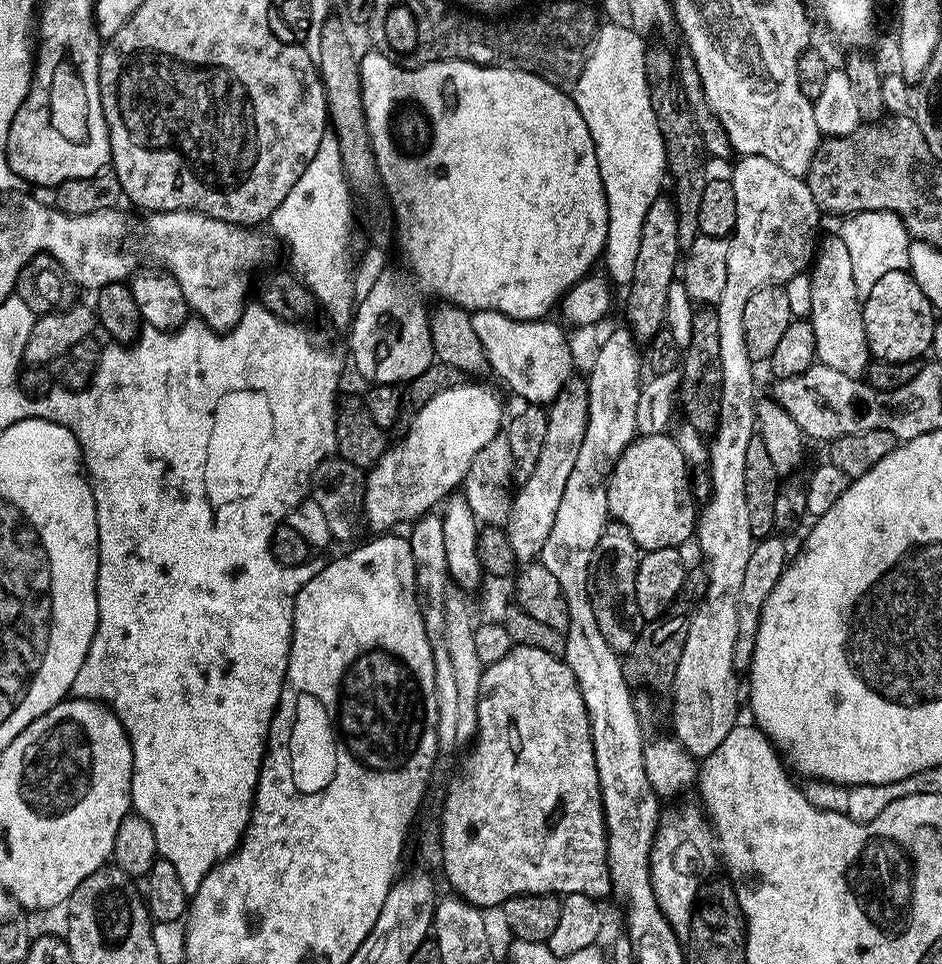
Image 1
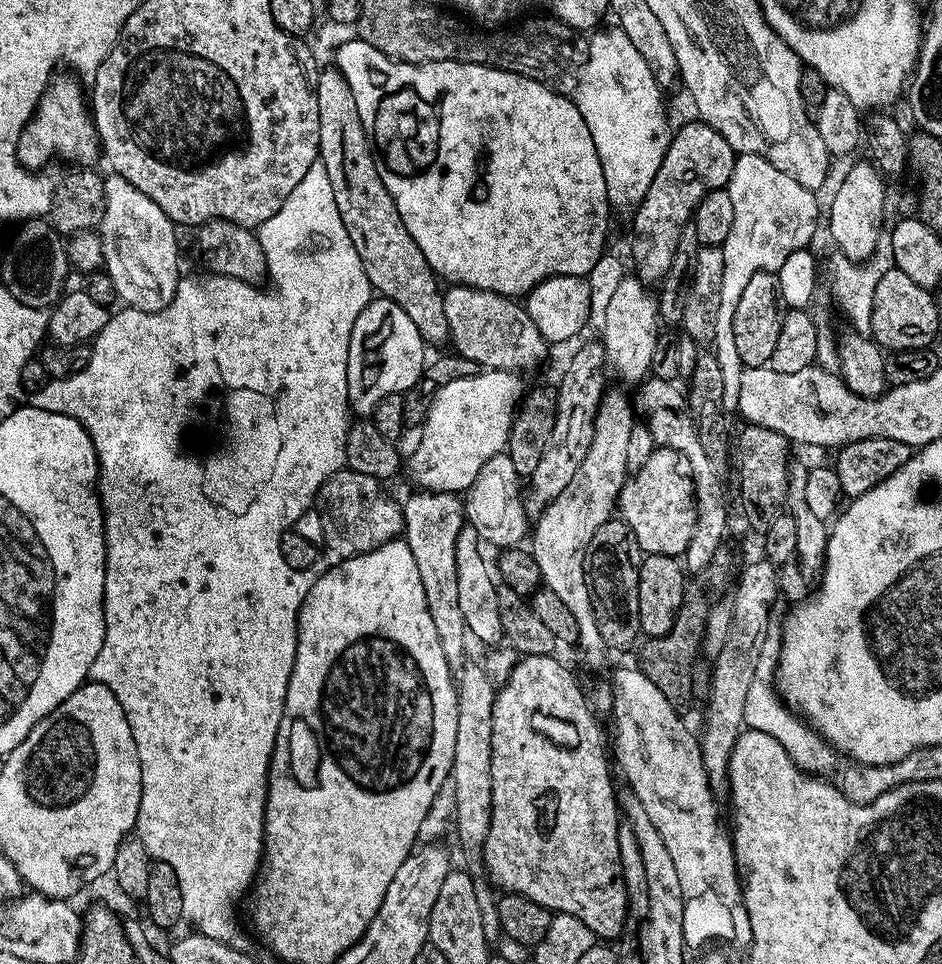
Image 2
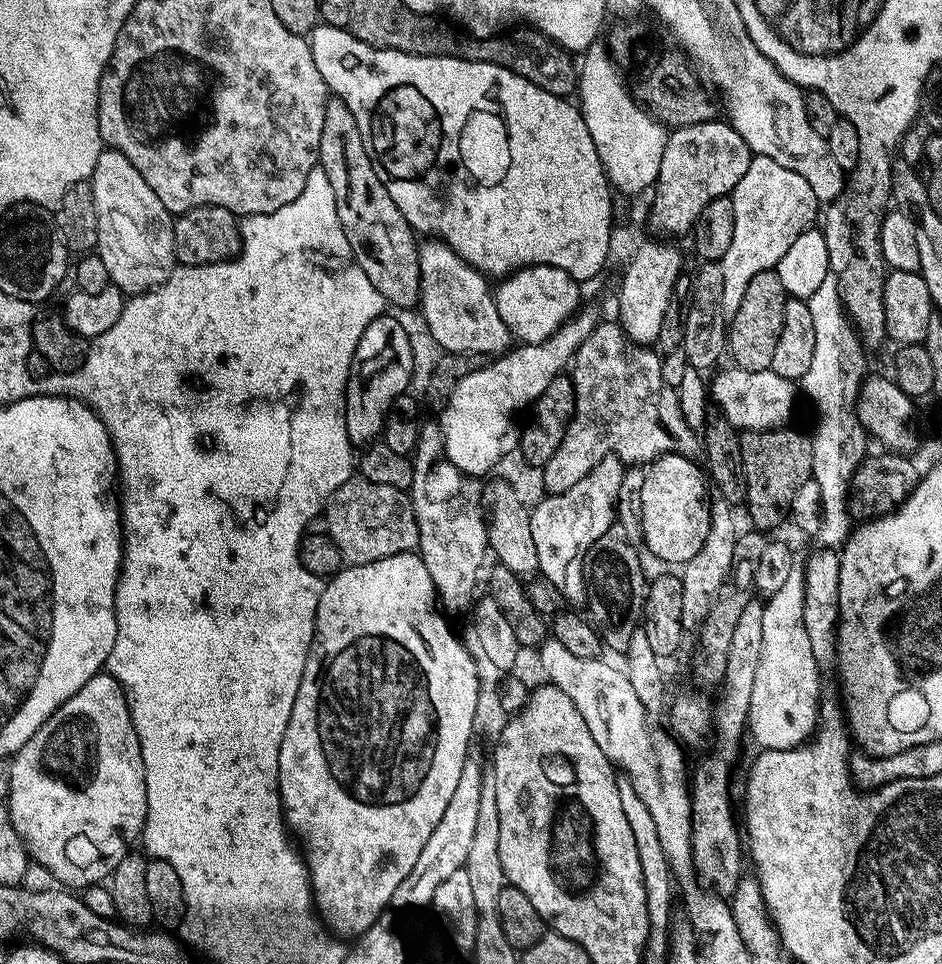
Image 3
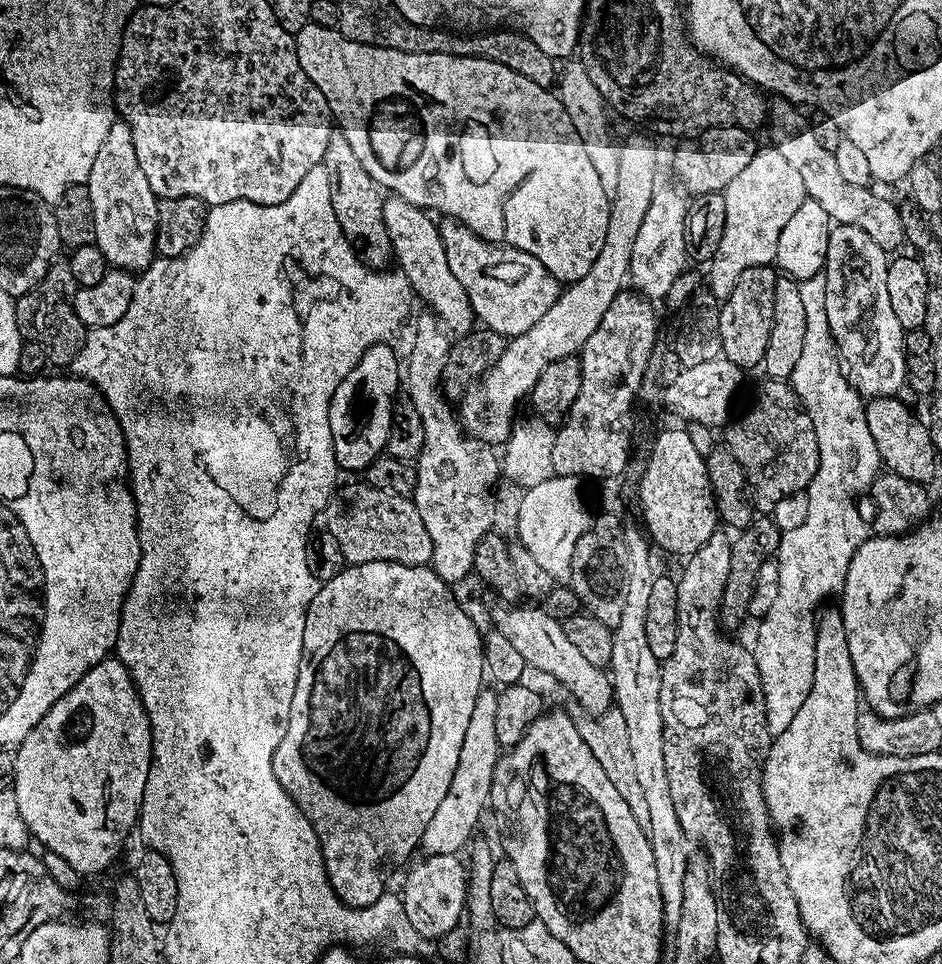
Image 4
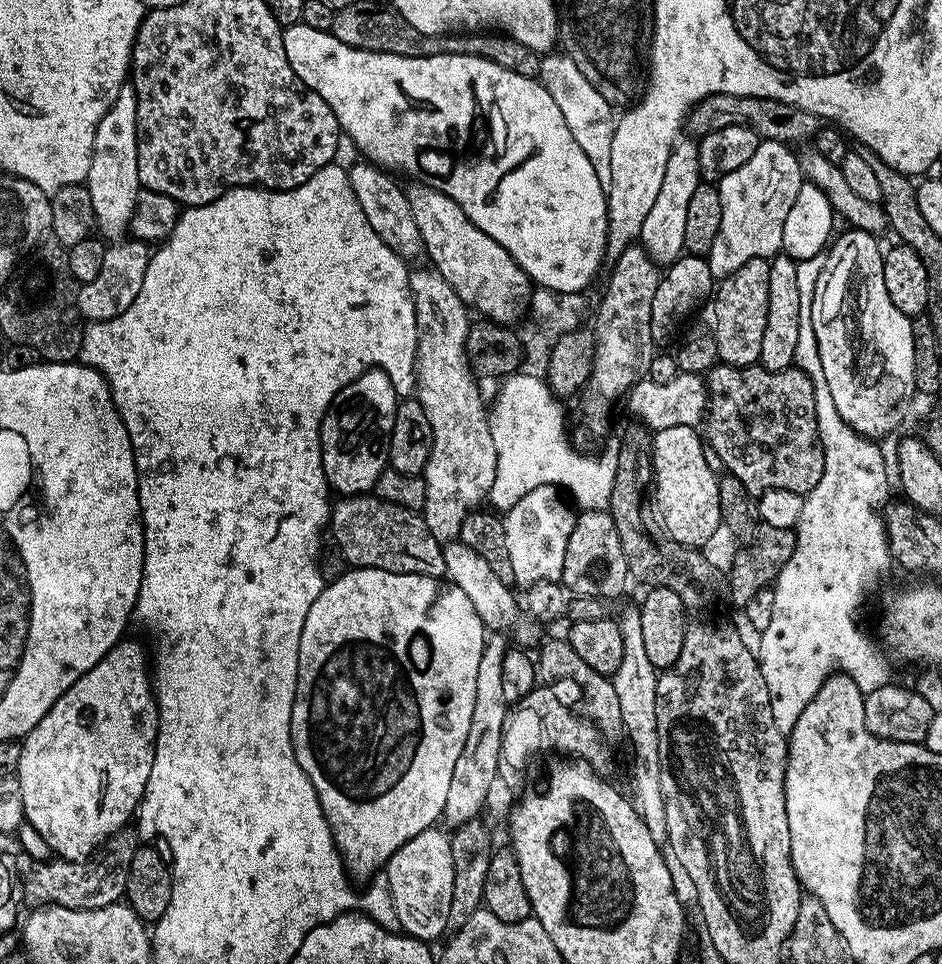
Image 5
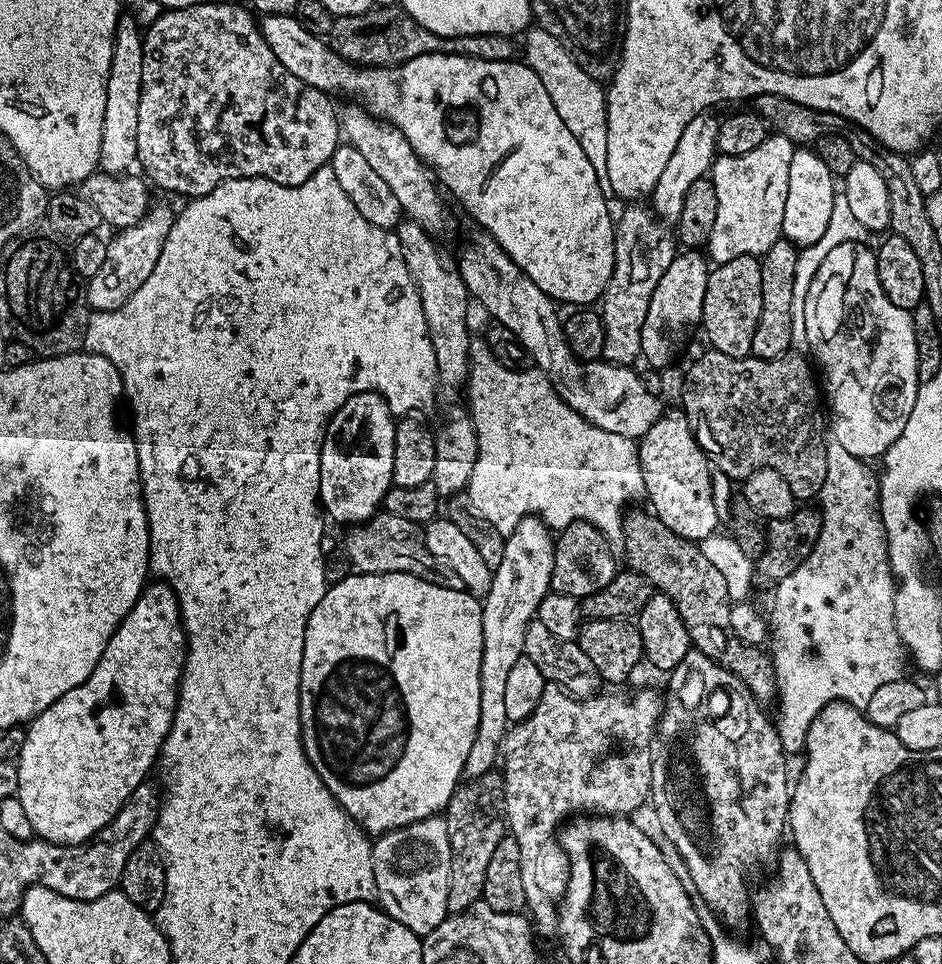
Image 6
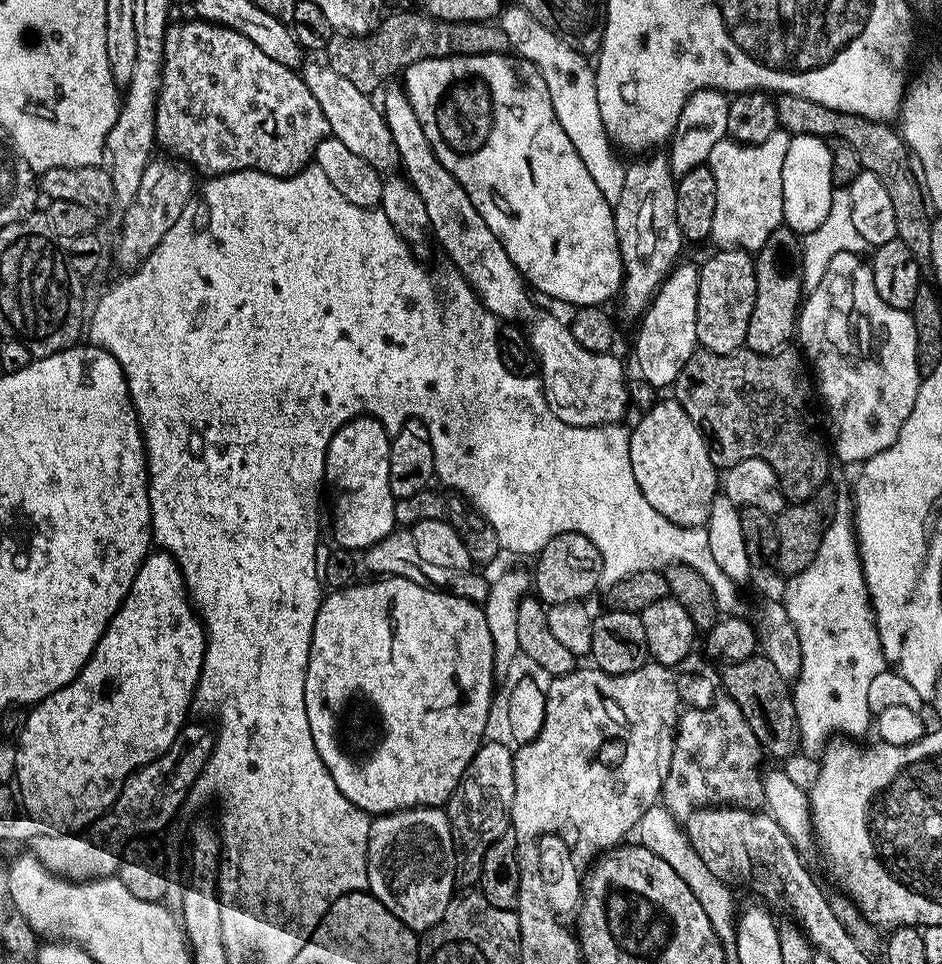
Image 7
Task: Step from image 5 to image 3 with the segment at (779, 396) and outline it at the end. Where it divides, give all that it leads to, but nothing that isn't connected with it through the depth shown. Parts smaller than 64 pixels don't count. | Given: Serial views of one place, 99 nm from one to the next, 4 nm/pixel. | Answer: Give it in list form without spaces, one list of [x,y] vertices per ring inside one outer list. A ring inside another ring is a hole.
[[[792,426],[780,428],[763,428],[760,432],[740,432],[740,449],[742,450],[742,470],[746,482],[746,494],[743,503],[748,504],[748,516],[752,519],[751,527],[757,530],[772,528],[780,519],[785,519],[798,486],[812,475],[812,441],[807,435],[795,432]]]

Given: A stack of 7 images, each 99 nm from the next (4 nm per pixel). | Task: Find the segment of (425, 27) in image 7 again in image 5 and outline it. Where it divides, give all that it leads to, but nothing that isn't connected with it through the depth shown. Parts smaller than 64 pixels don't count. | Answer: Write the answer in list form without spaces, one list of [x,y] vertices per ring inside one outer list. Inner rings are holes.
[[[353,2],[350,6],[336,9],[332,35],[338,38],[338,42],[346,42],[346,46],[351,48],[361,48],[367,52],[381,52],[382,54],[398,54],[399,56],[409,56],[410,58],[430,58],[431,56],[480,56],[483,60],[494,62],[506,70],[514,70],[514,74],[535,77],[540,71],[541,57],[522,42],[518,42],[507,34],[485,34],[484,32],[473,32],[471,34],[449,34],[447,36],[435,36],[434,34],[422,34],[422,30],[414,30],[402,14],[398,14],[396,9],[384,4],[360,4]]]

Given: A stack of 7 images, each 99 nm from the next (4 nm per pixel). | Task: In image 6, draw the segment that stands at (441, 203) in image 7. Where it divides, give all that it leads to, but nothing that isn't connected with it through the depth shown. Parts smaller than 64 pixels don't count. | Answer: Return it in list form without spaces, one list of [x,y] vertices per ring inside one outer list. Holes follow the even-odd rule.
[[[476,230],[476,233],[469,238],[468,245],[460,252],[458,267],[462,282],[466,282],[468,287],[469,297],[475,303],[477,300],[478,303],[484,304],[485,310],[493,316],[491,319],[495,323],[506,326],[506,330],[510,330],[510,334],[518,338],[518,342],[528,351],[529,361],[538,371],[546,374],[550,386],[554,388],[558,398],[566,402],[570,410],[577,412],[586,422],[602,430],[610,430],[610,434],[622,434],[622,438],[627,440],[639,441],[640,437],[646,434],[646,430],[650,430],[650,426],[658,422],[658,418],[662,415],[659,400],[661,397],[655,392],[646,390],[641,373],[637,370],[635,372],[635,367],[614,364],[603,358],[599,360],[578,359],[566,342],[562,316],[561,313],[556,313],[557,305],[552,297],[546,295],[538,286],[534,286],[531,278],[505,254],[502,246],[498,246],[498,242],[489,232]]]

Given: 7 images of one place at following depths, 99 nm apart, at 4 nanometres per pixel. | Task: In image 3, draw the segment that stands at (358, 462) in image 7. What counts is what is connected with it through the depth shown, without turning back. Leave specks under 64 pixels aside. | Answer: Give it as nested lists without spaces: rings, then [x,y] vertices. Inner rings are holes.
[[[385,314],[378,317],[378,319],[370,322],[366,326],[364,333],[362,334],[358,346],[354,350],[354,358],[352,359],[352,365],[348,371],[348,385],[344,388],[344,413],[346,414],[346,430],[348,431],[348,438],[356,446],[367,446],[377,439],[383,433],[384,430],[384,416],[388,413],[388,409],[392,407],[392,403],[395,402],[398,396],[403,396],[409,391],[408,383],[412,380],[412,344],[408,341],[408,332],[395,320],[391,314]]]

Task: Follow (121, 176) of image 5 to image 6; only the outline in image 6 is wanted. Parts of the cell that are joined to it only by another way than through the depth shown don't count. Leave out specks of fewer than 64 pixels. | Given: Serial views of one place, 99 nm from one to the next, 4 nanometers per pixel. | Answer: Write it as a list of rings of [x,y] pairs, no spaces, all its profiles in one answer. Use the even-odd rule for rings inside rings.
[[[125,15],[120,21],[120,27],[116,29],[116,42],[112,49],[112,69],[106,86],[106,118],[102,122],[99,171],[116,176],[131,173],[138,164],[136,139],[138,138],[138,102],[142,90],[144,32],[139,28],[141,25],[137,17],[132,16]]]

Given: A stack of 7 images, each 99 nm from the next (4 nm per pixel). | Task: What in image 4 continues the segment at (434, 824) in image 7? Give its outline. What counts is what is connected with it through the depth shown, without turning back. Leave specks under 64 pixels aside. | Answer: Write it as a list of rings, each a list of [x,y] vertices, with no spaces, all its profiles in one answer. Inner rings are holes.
[[[456,854],[425,855],[421,864],[413,863],[407,869],[408,881],[404,884],[404,892],[402,891],[406,918],[410,920],[410,926],[414,926],[414,930],[418,930],[418,934],[426,939],[439,940],[442,934],[446,934],[455,924],[461,923],[465,915],[468,870],[465,861],[460,861],[460,858]]]

